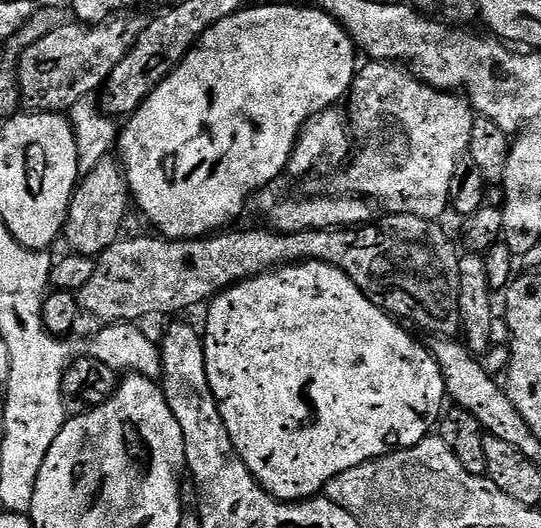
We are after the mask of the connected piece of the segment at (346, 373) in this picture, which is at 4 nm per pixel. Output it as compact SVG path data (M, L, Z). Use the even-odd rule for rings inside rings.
M300 261L298 264L257 274L216 294L210 299L206 309L207 322L201 325L205 371L209 375L209 387L213 391L217 407L221 411L225 431L229 431L229 439L233 439L233 447L237 455L241 455L245 467L249 467L253 479L257 479L259 486L279 501L306 501L308 497L320 496L329 479L353 467L361 467L361 463L369 463L373 459L389 455L396 449L408 449L421 443L436 428L444 412L443 401L448 400L447 388L430 348L426 344L422 345L414 337L416 334L404 328L390 313L374 305L357 287L357 283L353 283L349 275L337 266L323 261Z

